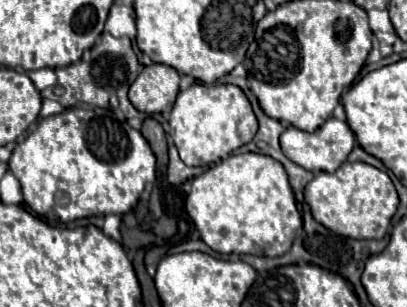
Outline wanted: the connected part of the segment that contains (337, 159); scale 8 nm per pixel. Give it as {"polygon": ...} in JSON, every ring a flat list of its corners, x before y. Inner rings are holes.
{"polygon":[[330,117,320,129,316,129,314,133,306,133,306,131,300,131,296,127,288,127,282,135,280,135,280,145,282,145,282,151,288,159,292,159,296,165,308,169,308,171,336,171,350,155,352,147,354,147,354,133,352,129,348,127,346,121,340,121,336,117]]}

